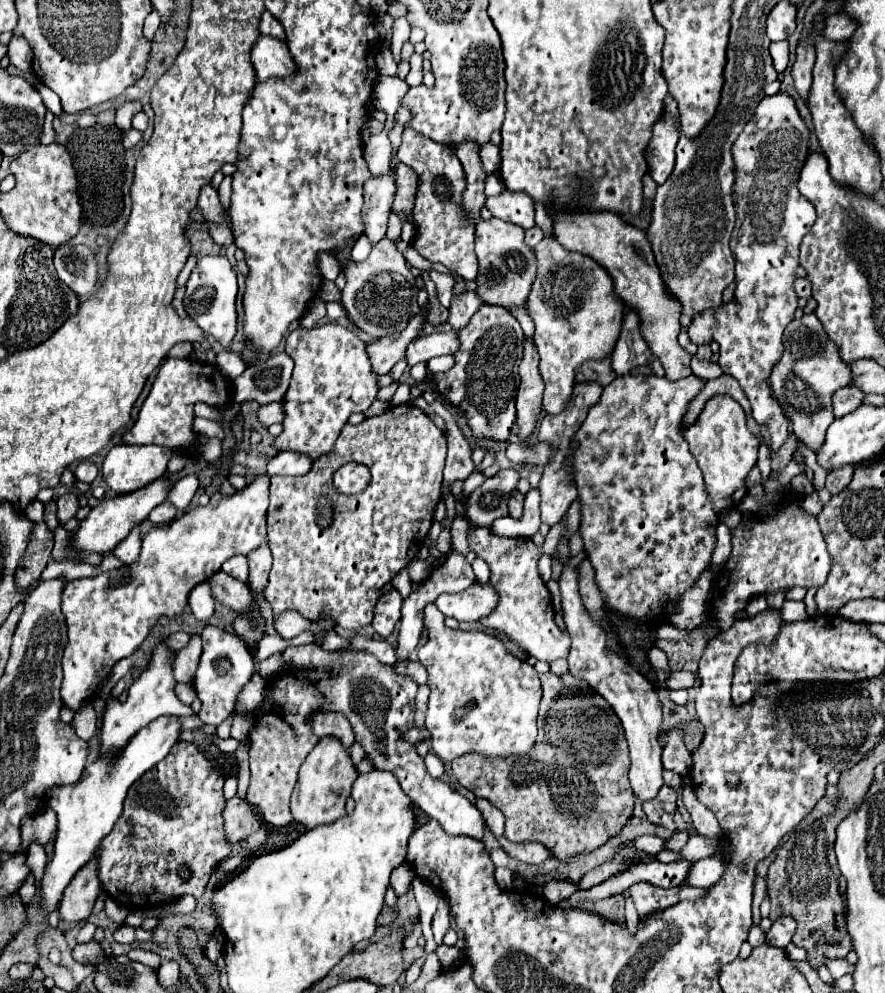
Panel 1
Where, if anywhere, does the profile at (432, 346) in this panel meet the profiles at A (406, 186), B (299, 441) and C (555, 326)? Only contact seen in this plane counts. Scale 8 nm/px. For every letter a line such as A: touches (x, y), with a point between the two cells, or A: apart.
A: apart
B: apart
C: apart

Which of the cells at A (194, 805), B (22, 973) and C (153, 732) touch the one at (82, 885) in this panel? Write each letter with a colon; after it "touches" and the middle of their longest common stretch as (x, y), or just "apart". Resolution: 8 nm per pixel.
A: touches (98, 873)
B: apart
C: touches (72, 878)

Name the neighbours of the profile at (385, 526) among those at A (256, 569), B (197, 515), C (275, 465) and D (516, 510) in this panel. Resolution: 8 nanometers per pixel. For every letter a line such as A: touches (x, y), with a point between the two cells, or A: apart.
A: touches (269, 570)
B: touches (267, 510)
C: touches (295, 475)
D: apart

